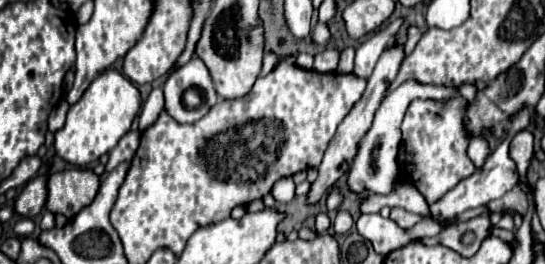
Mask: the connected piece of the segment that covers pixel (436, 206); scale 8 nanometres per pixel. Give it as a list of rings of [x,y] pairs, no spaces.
[[[504,139],[500,143],[500,147],[486,159],[486,163],[480,169],[476,169],[470,177],[462,179],[454,189],[450,189],[444,197],[440,197],[436,203],[430,205],[430,219],[432,221],[446,221],[446,219],[452,219],[452,217],[460,215],[466,209],[486,205],[494,199],[500,199],[506,191],[516,187],[516,183],[518,183],[518,171],[516,171],[514,161],[508,155],[508,139]]]

